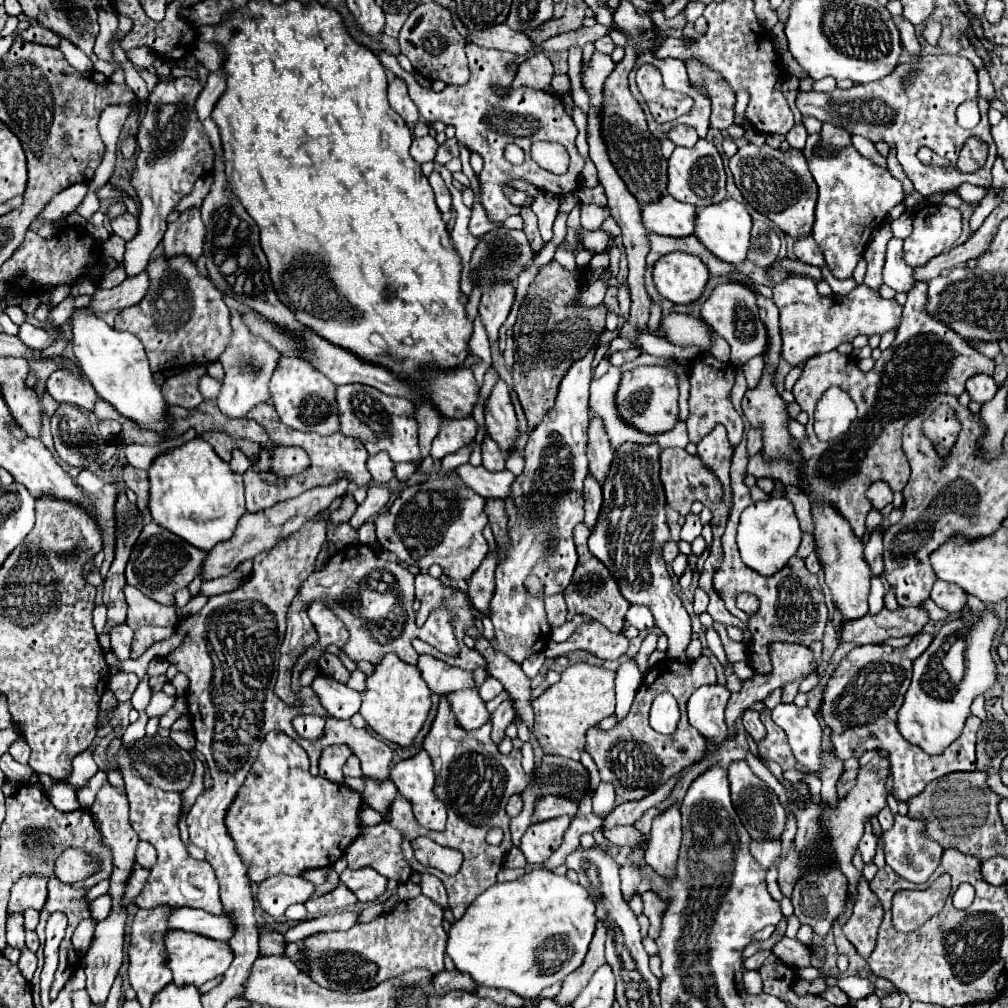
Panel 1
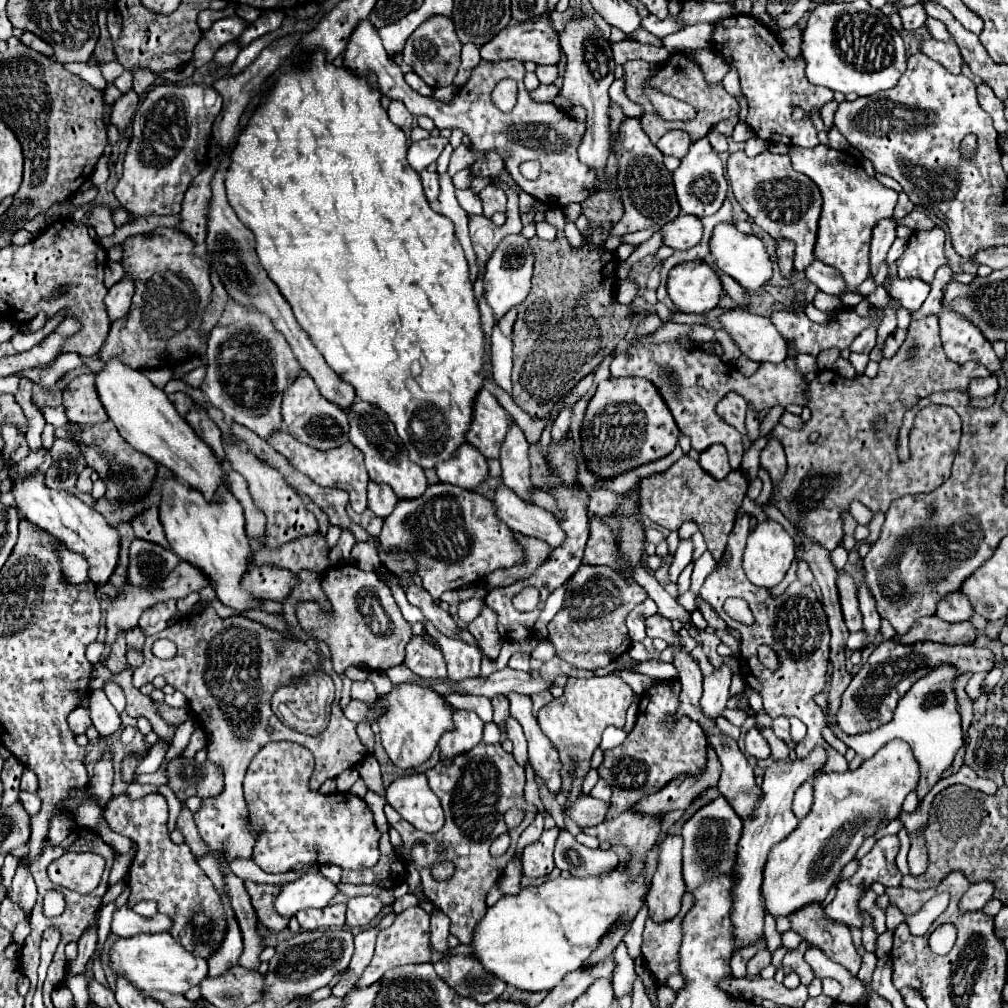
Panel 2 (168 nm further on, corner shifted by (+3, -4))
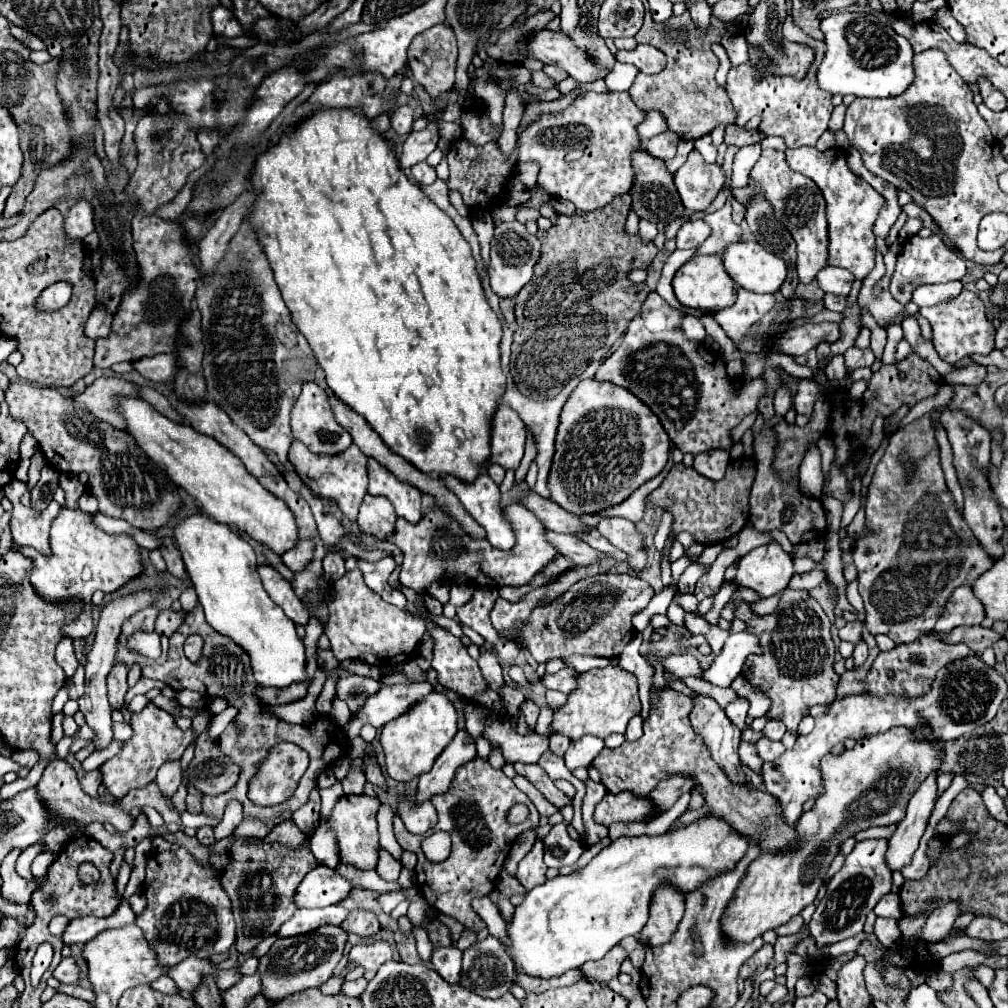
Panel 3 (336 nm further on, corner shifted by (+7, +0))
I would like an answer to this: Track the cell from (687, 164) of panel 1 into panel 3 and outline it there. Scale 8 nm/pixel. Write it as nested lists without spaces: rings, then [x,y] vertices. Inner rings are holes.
[[[693,149],[687,161],[675,173],[675,187],[687,211],[705,211],[725,183],[723,169],[717,163],[705,163],[703,155]]]

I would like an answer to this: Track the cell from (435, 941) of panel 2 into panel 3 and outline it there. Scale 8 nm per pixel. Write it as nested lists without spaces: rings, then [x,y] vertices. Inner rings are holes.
[[[433,947],[431,953],[431,967],[449,983],[459,983],[459,963],[461,959],[461,951],[459,949],[451,949],[451,947]]]

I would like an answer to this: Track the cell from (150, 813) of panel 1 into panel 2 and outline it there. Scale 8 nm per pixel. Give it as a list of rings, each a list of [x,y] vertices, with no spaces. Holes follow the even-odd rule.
[[[155,793],[155,795],[145,795],[143,799],[131,801],[127,795],[119,795],[111,803],[107,803],[107,807],[103,809],[103,815],[105,815],[107,823],[111,825],[111,829],[115,833],[127,835],[139,847],[137,849],[137,855],[135,855],[135,861],[133,861],[133,865],[129,869],[129,887],[131,887],[129,905],[133,907],[141,899],[153,899],[153,901],[157,901],[159,913],[171,915],[173,927],[171,927],[169,933],[175,939],[179,939],[179,943],[187,951],[191,951],[195,957],[209,959],[211,957],[211,951],[215,951],[215,947],[221,943],[223,931],[227,931],[227,917],[223,915],[221,895],[215,891],[215,885],[211,883],[211,879],[207,879],[207,875],[203,875],[203,871],[199,871],[199,865],[195,863],[195,857],[189,851],[189,847],[187,845],[175,845],[169,839],[169,833],[167,833],[169,807],[167,807],[165,797],[159,795],[159,793]]]

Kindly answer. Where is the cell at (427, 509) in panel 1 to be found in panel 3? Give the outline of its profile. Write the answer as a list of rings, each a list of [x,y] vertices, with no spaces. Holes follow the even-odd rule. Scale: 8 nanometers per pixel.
[[[435,501],[425,515],[419,519],[419,523],[407,523],[403,517],[397,517],[395,521],[395,531],[387,535],[387,541],[395,543],[401,553],[403,553],[403,569],[399,573],[399,581],[405,587],[415,589],[417,593],[425,593],[427,587],[443,577],[447,579],[457,579],[457,577],[467,577],[475,585],[491,585],[491,587],[501,587],[501,585],[525,585],[533,579],[535,573],[539,573],[555,555],[555,547],[543,539],[543,525],[531,511],[523,509],[519,503],[511,503],[503,509],[505,519],[511,521],[511,529],[515,533],[515,547],[505,551],[505,549],[495,549],[491,547],[485,539],[477,539],[469,535],[447,511]]]

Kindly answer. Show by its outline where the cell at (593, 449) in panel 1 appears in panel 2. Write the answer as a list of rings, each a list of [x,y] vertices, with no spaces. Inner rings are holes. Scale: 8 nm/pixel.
[[[599,485],[599,489],[595,489],[591,493],[589,513],[599,515],[601,519],[607,519],[607,517],[613,517],[617,509],[619,509],[619,497],[613,493],[607,493],[607,489],[603,485]]]

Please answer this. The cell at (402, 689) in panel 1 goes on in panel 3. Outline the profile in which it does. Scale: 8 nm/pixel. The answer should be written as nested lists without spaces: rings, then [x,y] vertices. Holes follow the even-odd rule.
[[[429,693],[401,717],[389,721],[381,731],[381,745],[385,751],[385,767],[395,781],[411,781],[431,769],[437,755],[451,743],[457,733],[457,713],[443,693]]]

